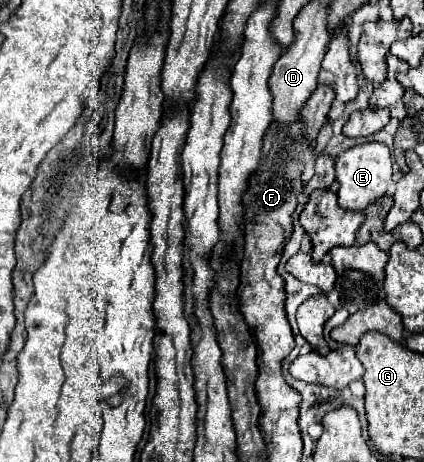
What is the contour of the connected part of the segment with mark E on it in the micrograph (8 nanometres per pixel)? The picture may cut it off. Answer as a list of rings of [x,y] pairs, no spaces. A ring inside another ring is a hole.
[[[363,143],[357,147],[351,147],[347,151],[343,151],[337,157],[335,163],[335,171],[337,171],[337,181],[339,181],[339,205],[343,209],[351,209],[351,211],[365,211],[367,205],[371,205],[373,201],[381,199],[383,195],[387,195],[389,185],[393,183],[391,175],[393,175],[393,161],[391,161],[391,153],[387,149],[387,145],[383,143]]]

